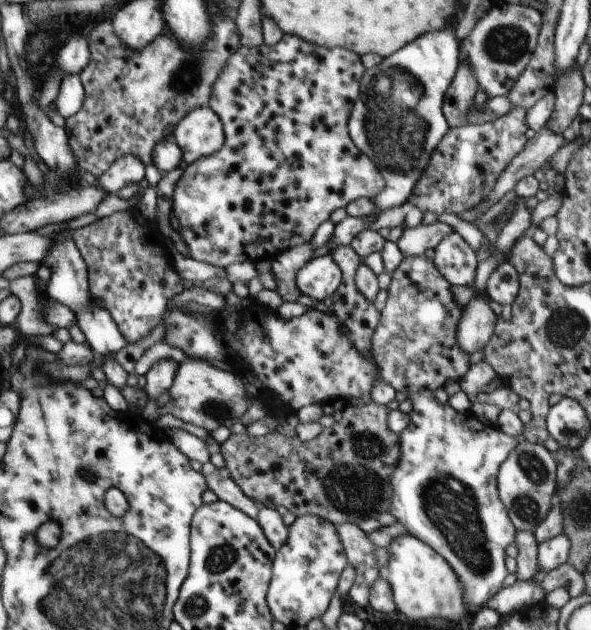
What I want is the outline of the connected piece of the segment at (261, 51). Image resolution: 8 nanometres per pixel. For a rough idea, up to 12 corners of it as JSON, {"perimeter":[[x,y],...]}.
{"perimeter":[[283,34],[207,105],[172,195],[191,258],[310,243],[386,185],[347,121],[366,67]]}

